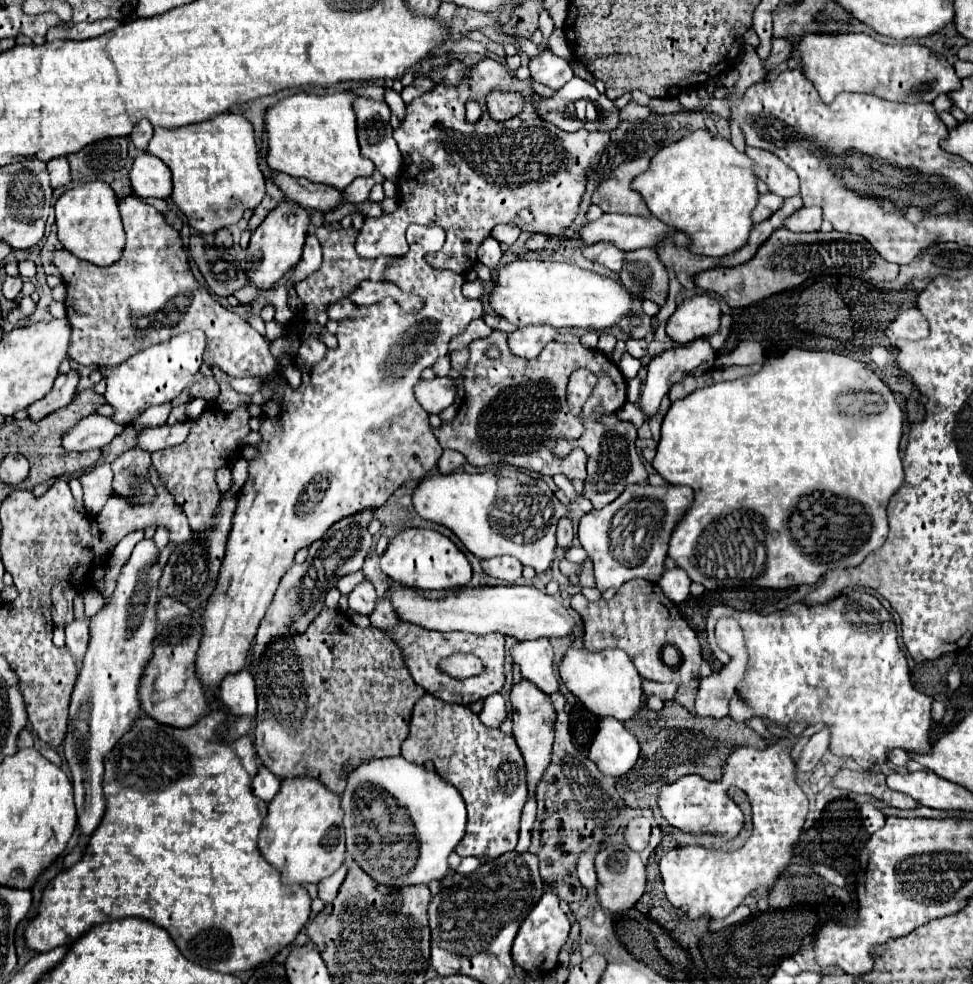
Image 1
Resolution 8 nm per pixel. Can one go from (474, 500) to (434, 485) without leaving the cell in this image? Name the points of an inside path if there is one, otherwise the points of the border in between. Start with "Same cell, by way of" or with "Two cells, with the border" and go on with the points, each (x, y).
Same cell, by way of (447, 499)

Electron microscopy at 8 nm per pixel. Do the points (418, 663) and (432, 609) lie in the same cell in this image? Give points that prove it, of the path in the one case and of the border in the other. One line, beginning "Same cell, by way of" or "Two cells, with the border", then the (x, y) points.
Two cells, with the border (388, 591), (399, 618), (407, 622), (439, 632), (461, 631), (478, 635), (499, 633), (504, 634), (506, 637)

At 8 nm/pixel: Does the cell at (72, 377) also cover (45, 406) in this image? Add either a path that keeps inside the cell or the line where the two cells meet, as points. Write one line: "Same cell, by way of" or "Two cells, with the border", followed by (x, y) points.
Same cell, by way of (61, 401)

